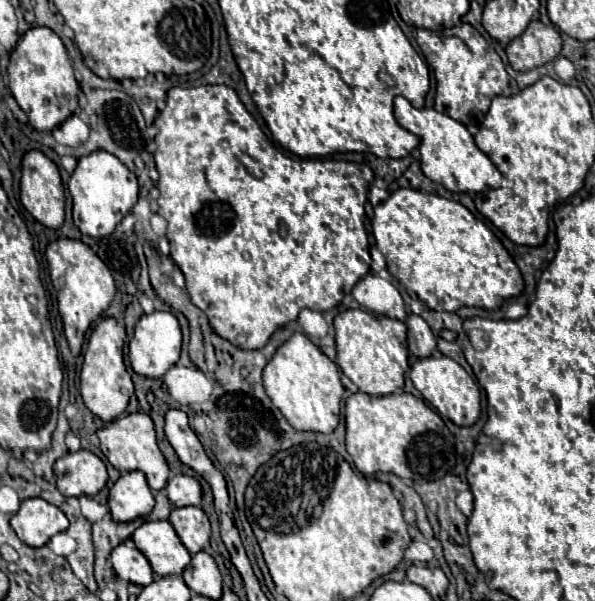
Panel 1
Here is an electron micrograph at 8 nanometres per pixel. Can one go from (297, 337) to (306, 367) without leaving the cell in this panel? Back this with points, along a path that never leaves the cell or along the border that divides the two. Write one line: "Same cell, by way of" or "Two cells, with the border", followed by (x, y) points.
Same cell, by way of (302, 352)

